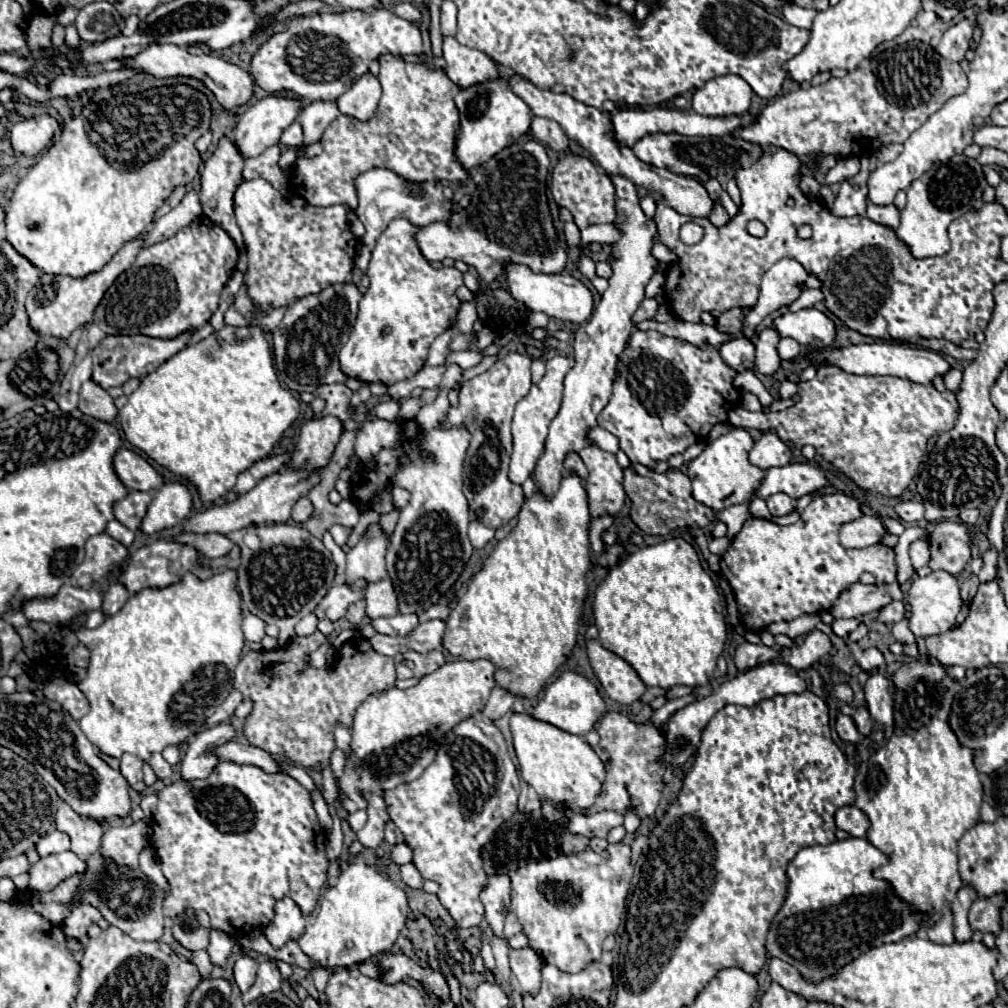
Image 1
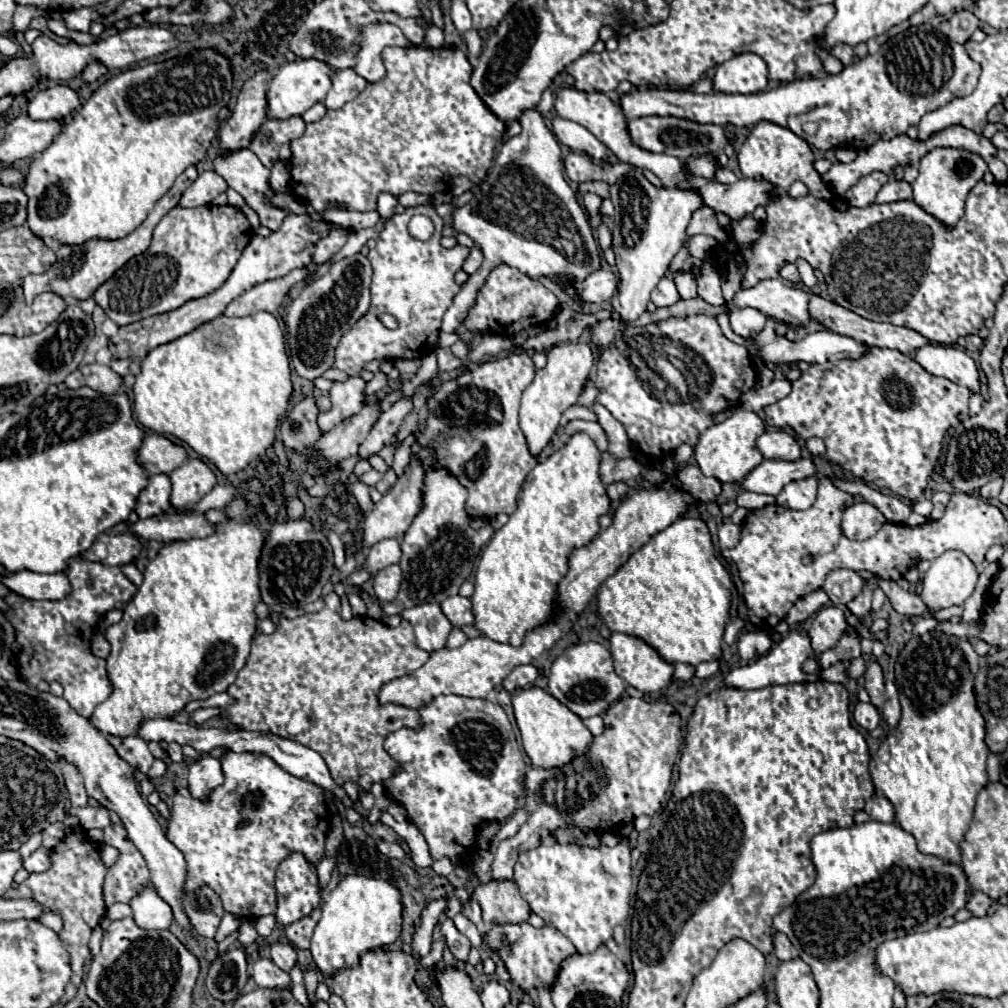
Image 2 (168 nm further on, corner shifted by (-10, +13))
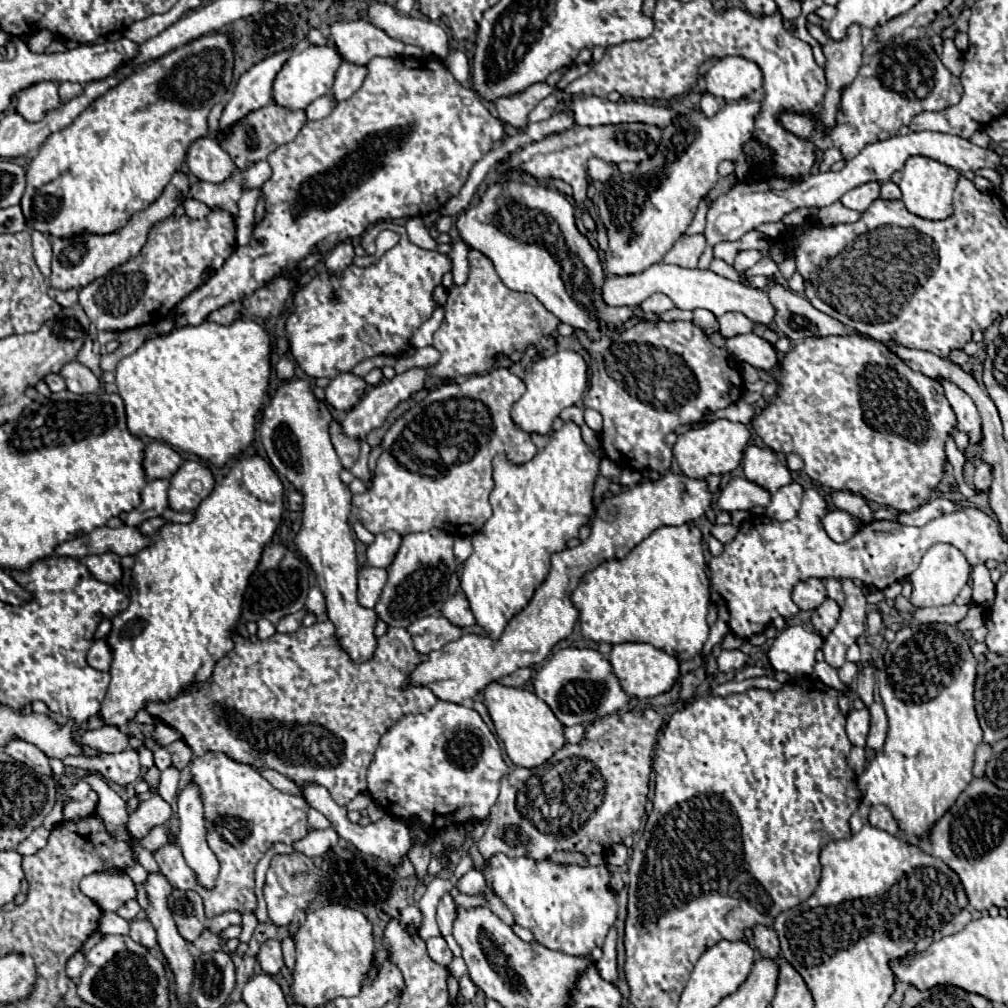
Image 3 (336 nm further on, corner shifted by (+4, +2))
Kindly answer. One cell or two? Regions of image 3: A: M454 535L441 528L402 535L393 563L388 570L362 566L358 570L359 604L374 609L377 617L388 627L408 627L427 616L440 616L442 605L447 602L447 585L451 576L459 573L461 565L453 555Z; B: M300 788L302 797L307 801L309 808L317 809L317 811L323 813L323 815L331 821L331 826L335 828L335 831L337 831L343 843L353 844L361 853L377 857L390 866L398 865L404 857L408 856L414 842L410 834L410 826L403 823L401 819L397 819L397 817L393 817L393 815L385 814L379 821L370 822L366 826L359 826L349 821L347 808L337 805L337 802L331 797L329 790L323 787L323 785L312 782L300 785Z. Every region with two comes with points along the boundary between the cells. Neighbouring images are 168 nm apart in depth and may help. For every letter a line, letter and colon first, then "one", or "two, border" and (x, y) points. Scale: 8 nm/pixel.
A: two, border (388, 570), (386, 582), (374, 608)
B: one

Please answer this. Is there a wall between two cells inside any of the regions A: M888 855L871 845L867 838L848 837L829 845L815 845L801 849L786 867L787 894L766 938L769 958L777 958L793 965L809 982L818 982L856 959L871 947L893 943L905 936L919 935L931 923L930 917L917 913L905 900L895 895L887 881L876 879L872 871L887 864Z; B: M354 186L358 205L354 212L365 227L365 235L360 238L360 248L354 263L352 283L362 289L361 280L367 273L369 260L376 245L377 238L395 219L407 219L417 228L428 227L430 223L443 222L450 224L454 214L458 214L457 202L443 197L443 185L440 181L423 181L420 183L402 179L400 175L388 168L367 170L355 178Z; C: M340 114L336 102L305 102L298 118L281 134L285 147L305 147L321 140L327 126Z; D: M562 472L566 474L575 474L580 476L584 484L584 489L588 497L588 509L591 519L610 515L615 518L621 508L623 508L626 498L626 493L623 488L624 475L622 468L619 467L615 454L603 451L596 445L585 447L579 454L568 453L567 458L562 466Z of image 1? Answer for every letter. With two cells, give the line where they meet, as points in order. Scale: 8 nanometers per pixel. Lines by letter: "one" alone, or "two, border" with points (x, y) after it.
A: one
B: one
C: two, border (296, 119), (300, 124), (302, 132), (302, 146)
D: two, border (579, 454), (578, 456), (587, 470), (587, 475), (583, 481)

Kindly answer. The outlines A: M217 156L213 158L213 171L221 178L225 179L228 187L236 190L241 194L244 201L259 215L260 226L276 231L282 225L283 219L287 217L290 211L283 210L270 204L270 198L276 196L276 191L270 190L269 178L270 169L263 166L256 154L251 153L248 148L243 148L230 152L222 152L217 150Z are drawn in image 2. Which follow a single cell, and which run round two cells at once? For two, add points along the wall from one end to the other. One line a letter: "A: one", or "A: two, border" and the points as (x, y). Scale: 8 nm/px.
A: one

